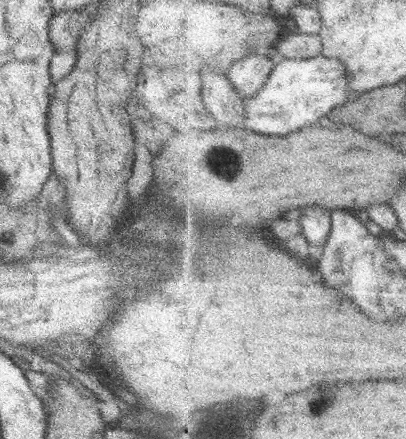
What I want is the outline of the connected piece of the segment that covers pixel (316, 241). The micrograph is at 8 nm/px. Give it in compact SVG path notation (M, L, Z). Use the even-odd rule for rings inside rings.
M312 207L306 210L301 217L303 223L303 234L310 240L313 246L328 244L333 231L333 212L325 207Z

